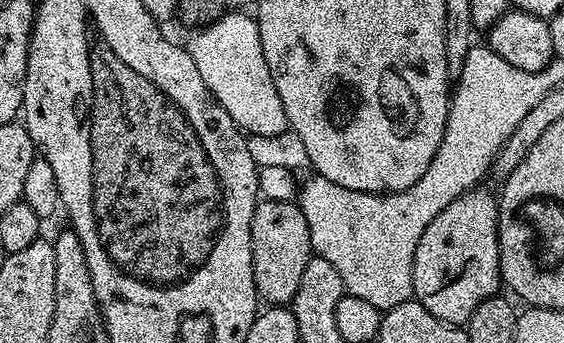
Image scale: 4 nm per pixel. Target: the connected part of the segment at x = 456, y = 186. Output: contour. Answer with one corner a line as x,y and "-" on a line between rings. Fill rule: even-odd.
472,45
469,56
465,56
465,64
453,86
441,148
437,148
437,156
433,156
429,168
425,168
425,176
421,176
417,184
396,194
370,194
343,188
324,177
311,174
300,185
297,201
309,226
312,251
318,257
329,260
333,268
337,268
346,293
361,296
361,300
369,300
369,304
381,312
392,310
402,302
412,301
415,293
411,283
413,256
425,228
429,228
429,223
433,216
437,216
437,212
445,212
453,200
460,198
466,190
476,189
482,183
479,181
488,177
495,154
505,144
505,140
513,136
521,119
547,94
541,86
531,86
531,72
513,68
513,64
509,64
509,60
501,60
501,56
497,56
490,45
479,45

